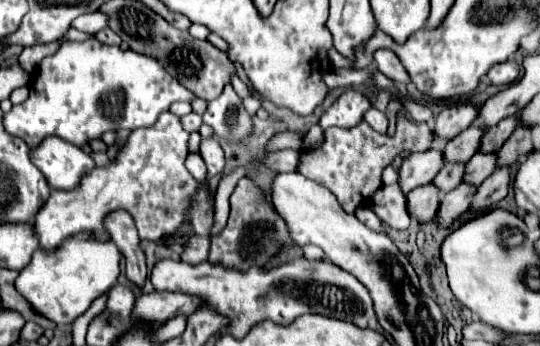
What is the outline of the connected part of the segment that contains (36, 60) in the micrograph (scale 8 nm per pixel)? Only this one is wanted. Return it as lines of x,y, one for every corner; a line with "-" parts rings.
65,39
50,42
50,44
38,44
38,46
28,46
22,50
22,54
18,56
18,62
22,68
26,68
28,72
34,72
36,66
42,62
42,58
46,58
48,54
54,54
58,50
58,46
64,42

